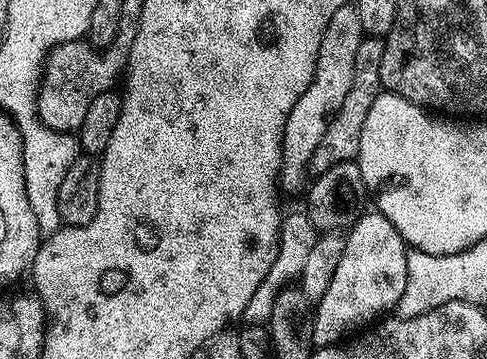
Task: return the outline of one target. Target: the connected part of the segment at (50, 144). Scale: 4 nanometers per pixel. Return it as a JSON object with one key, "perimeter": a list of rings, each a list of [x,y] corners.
{"perimeter":[[[30,98],[30,120],[22,122],[18,127],[22,134],[22,149],[24,150],[24,180],[28,190],[28,206],[32,206],[32,214],[36,214],[36,226],[43,237],[56,234],[58,229],[63,227],[60,218],[60,210],[56,206],[56,194],[60,194],[60,182],[64,182],[64,174],[68,174],[68,166],[78,159],[80,155],[80,145],[77,135],[74,132],[58,132],[50,128],[42,121],[42,118],[36,118],[38,112],[38,98]]]}

